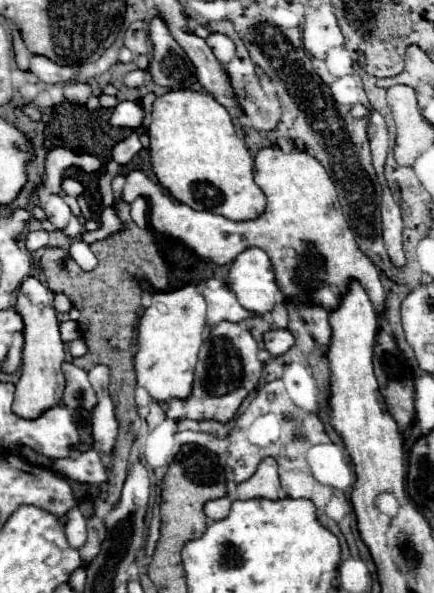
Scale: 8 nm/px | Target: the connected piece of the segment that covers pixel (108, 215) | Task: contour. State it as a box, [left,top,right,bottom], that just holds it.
[82,205,124,245]

